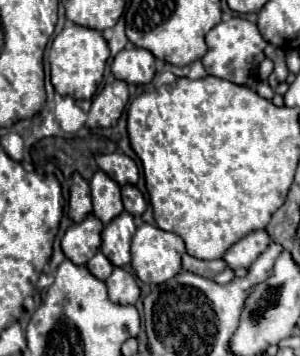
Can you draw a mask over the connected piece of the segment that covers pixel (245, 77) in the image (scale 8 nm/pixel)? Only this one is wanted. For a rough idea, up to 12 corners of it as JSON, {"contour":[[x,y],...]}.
{"contour":[[243,17],[205,35],[207,75],[247,87],[267,41]]}

